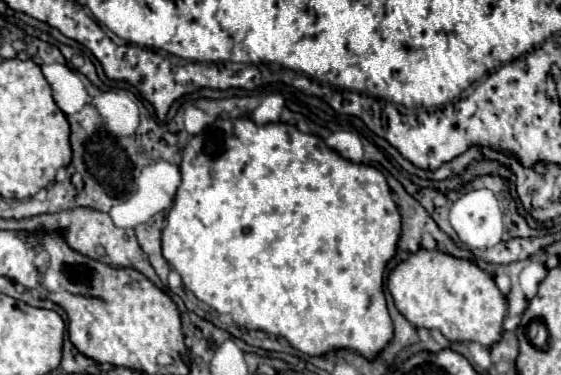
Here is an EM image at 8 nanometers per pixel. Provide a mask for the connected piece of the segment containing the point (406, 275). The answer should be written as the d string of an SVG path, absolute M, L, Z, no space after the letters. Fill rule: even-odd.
M421 246L417 252L411 252L407 260L399 262L389 272L387 288L395 300L397 310L417 328L425 326L429 330L441 330L449 342L479 342L483 346L491 346L501 340L503 318L507 314L505 296L499 292L493 278L469 258L455 258L455 256L441 252L439 248L425 250Z

